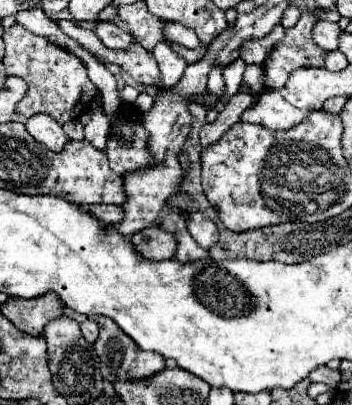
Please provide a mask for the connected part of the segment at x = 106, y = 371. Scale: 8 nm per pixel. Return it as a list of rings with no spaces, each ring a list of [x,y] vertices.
[[[99,317],[99,339],[93,343],[93,349],[101,361],[101,375],[109,383],[141,381],[141,379],[149,379],[155,373],[161,373],[167,369],[165,359],[159,353],[139,349],[139,345],[131,337],[121,333],[121,329],[117,329],[117,325],[109,321],[107,317]]]

